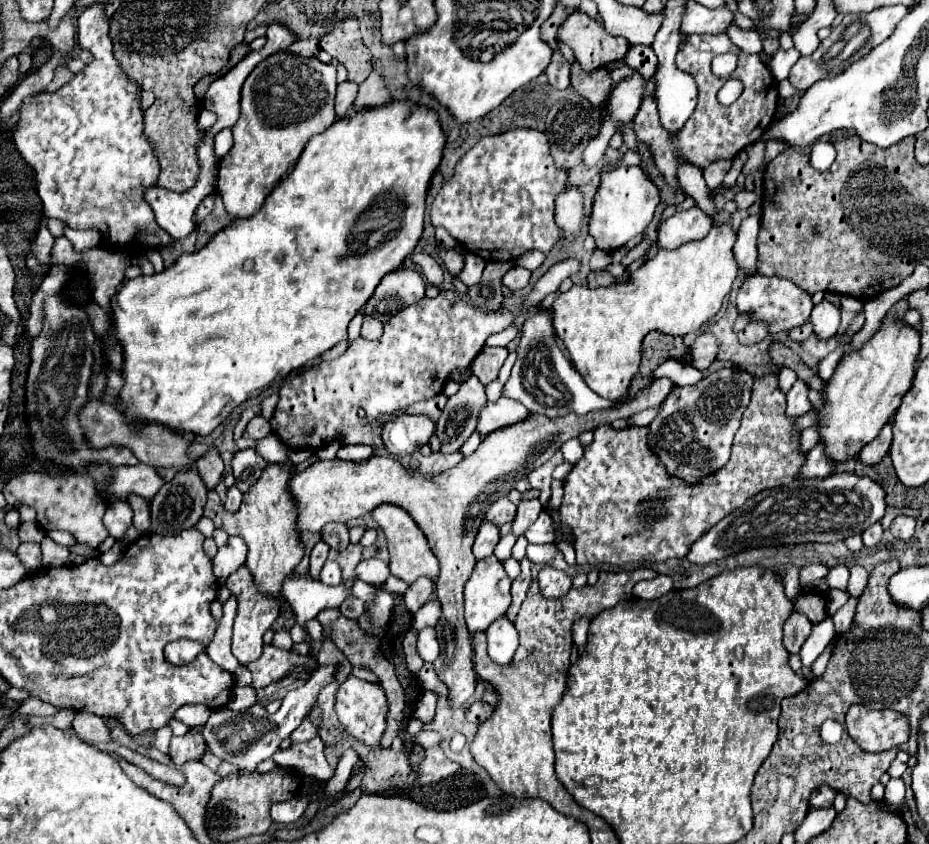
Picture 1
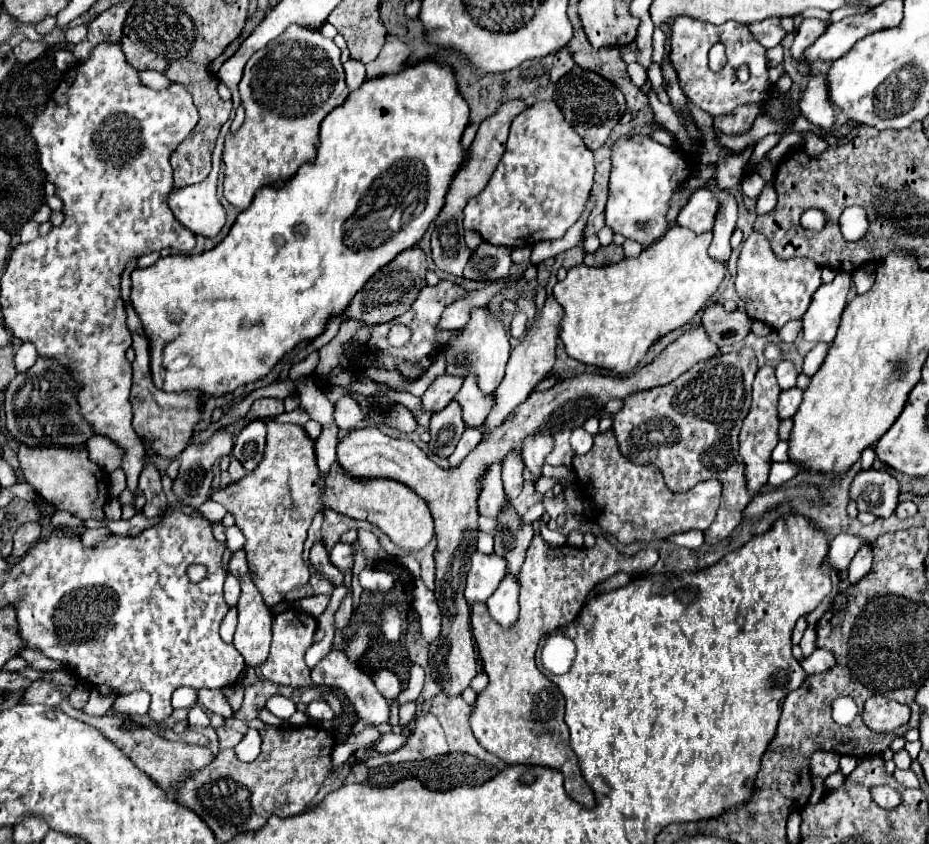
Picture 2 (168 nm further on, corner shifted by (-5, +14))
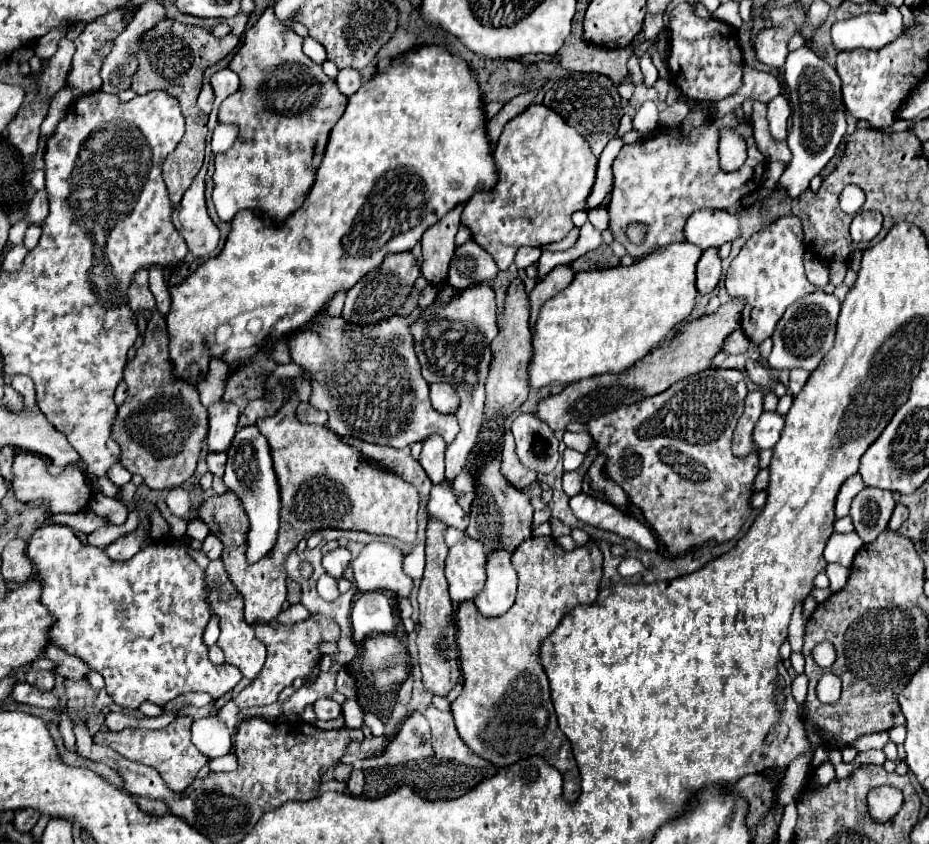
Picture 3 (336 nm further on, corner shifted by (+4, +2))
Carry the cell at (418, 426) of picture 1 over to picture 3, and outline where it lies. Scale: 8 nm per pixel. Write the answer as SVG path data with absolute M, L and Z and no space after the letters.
M432 383L430 385L430 399L432 407L438 413L456 413L460 407L460 399L456 395L456 389L450 383Z

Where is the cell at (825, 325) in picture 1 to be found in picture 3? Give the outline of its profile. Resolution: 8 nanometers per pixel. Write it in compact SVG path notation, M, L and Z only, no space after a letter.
M814 291L800 301L794 301L786 311L784 317L778 321L774 333L772 333L772 353L768 357L768 365L772 369L806 369L814 371L824 355L834 345L834 333L836 333L836 319L840 313L840 301L836 295L828 295L824 291Z

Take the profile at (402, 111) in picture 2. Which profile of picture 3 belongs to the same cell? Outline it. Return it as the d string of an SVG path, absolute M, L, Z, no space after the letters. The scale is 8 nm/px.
M424 45L424 47L410 49L410 51L394 57L386 69L378 71L370 81L366 81L350 97L344 115L338 119L338 123L330 131L326 155L324 155L324 161L318 169L316 183L310 189L302 207L296 209L284 223L274 223L274 221L264 219L252 211L240 211L234 217L234 221L230 223L230 231L228 231L222 253L218 257L202 263L186 281L182 281L178 287L174 287L170 291L172 307L170 307L170 313L166 317L166 323L168 323L168 333L170 333L170 355L172 355L172 363L174 363L176 373L180 377L184 377L186 381L190 381L192 385L196 385L200 379L204 379L204 373L208 371L208 361L212 357L218 357L232 367L238 367L242 363L250 363L268 339L282 339L284 335L292 333L292 331L300 329L302 325L306 325L308 321L312 321L312 317L316 313L320 313L320 309L324 309L324 305L338 291L348 291L368 271L376 269L382 263L384 255L410 251L420 241L422 233L428 227L432 227L434 223L438 223L460 201L468 201L474 193L488 191L496 185L498 169L496 169L496 161L492 157L492 147L494 145L490 143L490 139L486 135L484 101L480 101L480 87L476 85L476 73L472 73L472 69L468 69L468 61L448 53L446 47L438 47L438 45Z

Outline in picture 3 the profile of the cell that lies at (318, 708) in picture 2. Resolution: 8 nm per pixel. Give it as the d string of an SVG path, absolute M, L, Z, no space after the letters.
M318 699L314 709L316 709L318 719L324 719L324 721L336 719L336 717L342 715L342 707L336 701L332 701L332 699Z

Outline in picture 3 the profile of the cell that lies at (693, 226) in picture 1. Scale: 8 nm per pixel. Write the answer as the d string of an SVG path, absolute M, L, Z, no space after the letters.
M700 209L690 215L684 227L686 241L698 245L702 251L722 247L740 237L740 223L734 213L724 209Z

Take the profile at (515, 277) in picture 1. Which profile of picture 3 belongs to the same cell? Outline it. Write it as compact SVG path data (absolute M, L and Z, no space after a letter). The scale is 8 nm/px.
M520 247L518 253L516 253L514 263L516 263L518 269L526 269L528 265L538 263L540 255L542 255L542 249L536 249L536 247Z

